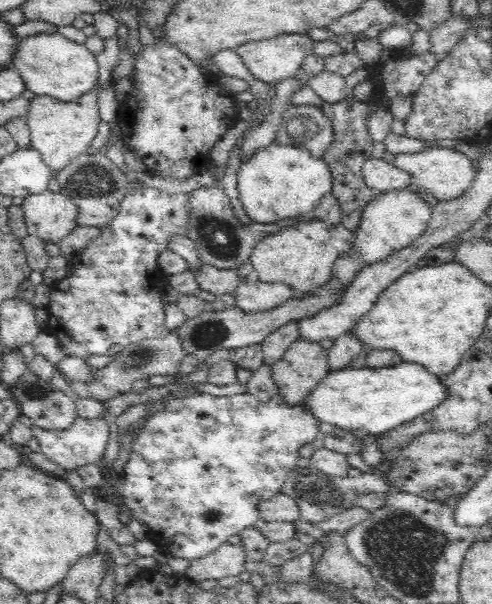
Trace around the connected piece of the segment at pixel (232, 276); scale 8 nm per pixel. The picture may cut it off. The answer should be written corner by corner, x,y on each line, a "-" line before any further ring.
204,265
192,272
201,290
206,290
218,297
224,294
233,295
241,284
238,269
218,269

